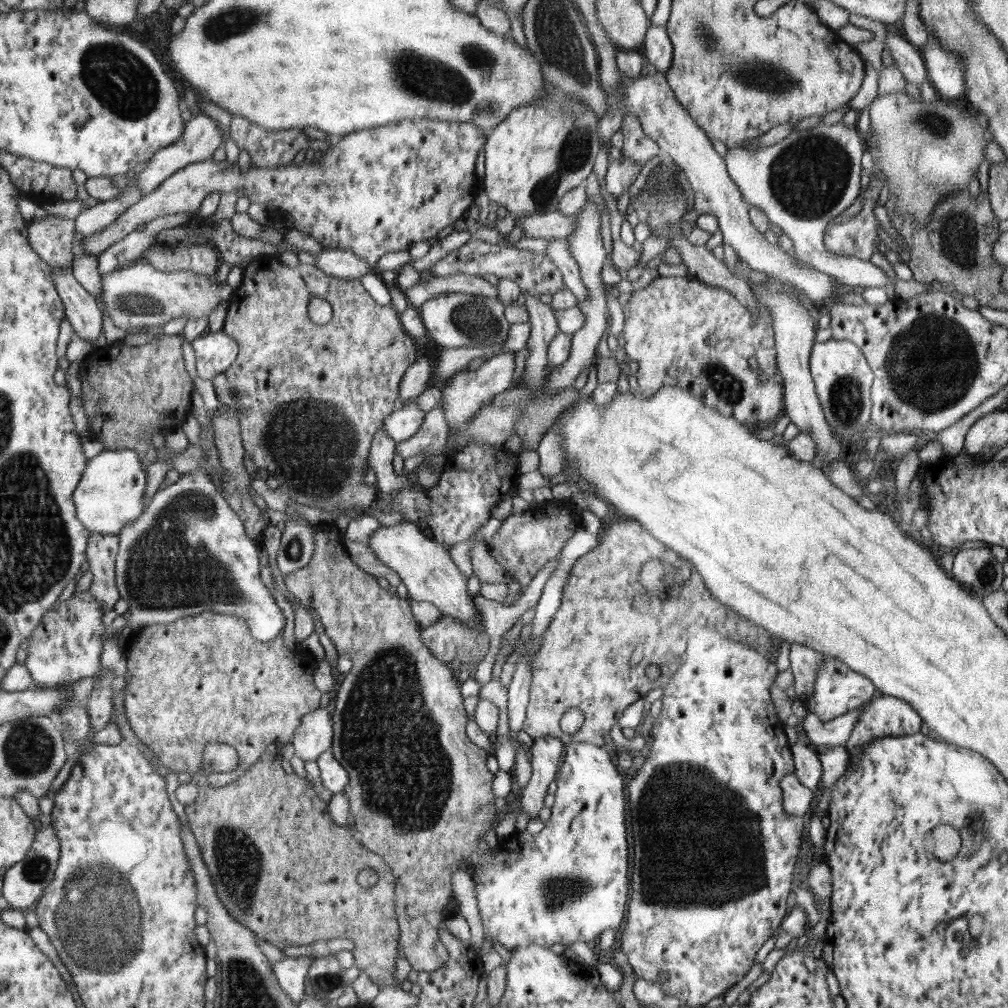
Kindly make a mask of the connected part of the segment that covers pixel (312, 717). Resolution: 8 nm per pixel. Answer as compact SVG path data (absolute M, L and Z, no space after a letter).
M325 708L313 710L311 714L303 716L301 724L295 730L295 736L291 740L295 756L301 758L303 762L317 760L329 746L331 742L331 718L327 716Z

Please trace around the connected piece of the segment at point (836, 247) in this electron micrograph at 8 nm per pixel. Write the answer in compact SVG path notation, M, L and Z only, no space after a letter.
M865 198L865 206L849 222L829 224L823 234L823 246L835 256L853 256L867 260L877 252L879 222L873 216L873 200Z

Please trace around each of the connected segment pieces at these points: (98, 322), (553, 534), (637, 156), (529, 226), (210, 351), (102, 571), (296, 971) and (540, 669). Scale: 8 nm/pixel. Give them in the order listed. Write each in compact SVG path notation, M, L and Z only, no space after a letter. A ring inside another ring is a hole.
M71 270L55 272L55 284L59 298L63 298L63 306L67 308L67 322L71 324L73 334L95 344L103 328L103 310L99 308L97 298L77 282Z
M545 502L529 508L527 512L511 514L503 520L497 534L485 542L489 554L495 558L497 564L501 564L513 580L525 590L525 586L531 582L535 572L543 568L547 562L551 568L555 566L557 554L563 550L565 542L575 534L575 530L581 526L581 510L573 502Z
M627 112L621 132L623 132L623 150L621 150L623 158L631 158L643 164L649 162L653 156L659 156L659 146L643 132L637 116Z
M557 210L545 214L533 214L529 218L517 218L523 230L523 238L535 240L565 240L575 230L575 216L563 216Z
M223 330L215 334L201 334L199 338L189 342L195 350L195 370L197 376L205 380L213 380L215 376L223 374L231 368L239 354L239 344L231 336L227 336Z
M93 534L89 538L89 546L87 546L87 566L91 572L91 588L89 592L93 594L93 598L103 606L103 612L113 610L113 604L119 600L119 590L115 584L115 562L117 562L117 554L119 554L119 536L103 536L103 534Z
M301 956L301 958L283 958L279 962L275 962L275 978L279 978L279 986L283 986L283 990L287 990L287 994L291 996L293 1002L301 1002L303 1000L303 982L305 976L309 972L311 966L311 958Z
M621 518L619 522L613 522L605 526L603 534L599 536L599 546L573 564L569 578L563 584L563 596L557 612L551 618L549 628L541 634L539 638L539 648L535 652L535 658L531 660L531 686L529 686L529 704L525 710L525 722L523 722L523 732L527 736L543 738L543 736L553 736L559 738L565 746L571 742L585 742L585 744L595 744L603 746L605 734L619 722L623 716L625 708L639 698L645 698L647 692L663 688L667 684L667 676L659 676L659 680L649 682L645 676L647 664L637 664L635 668L629 666L629 656L635 650L637 638L631 632L631 626L627 620L631 620L633 608L631 602L637 594L643 592L639 584L639 570L641 566L657 556L665 544L661 544L653 534L649 534L639 522L633 522L629 518ZM567 708L579 708L583 712L583 726L579 734L563 734L559 730L559 720Z

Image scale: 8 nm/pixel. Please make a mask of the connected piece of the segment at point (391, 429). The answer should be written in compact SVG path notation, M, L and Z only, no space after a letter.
M411 400L409 404L393 410L385 420L381 430L387 432L389 438L393 438L397 444L409 440L415 432L419 432L421 424L425 420L425 412L421 412L415 402Z

